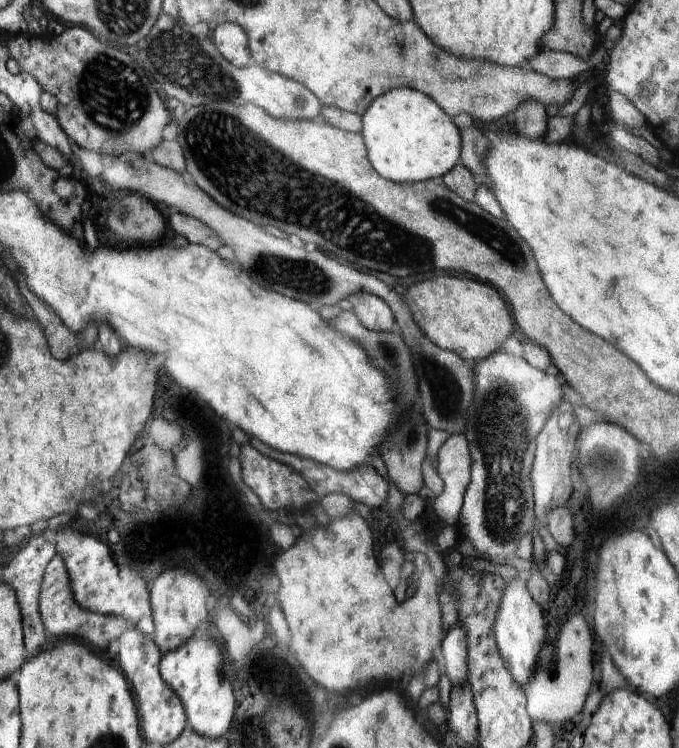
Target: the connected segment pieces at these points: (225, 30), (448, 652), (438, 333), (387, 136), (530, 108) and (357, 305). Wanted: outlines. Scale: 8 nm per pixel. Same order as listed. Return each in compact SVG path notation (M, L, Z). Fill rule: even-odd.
M220 22L213 34L214 46L222 57L237 68L251 64L251 54L245 31L234 22Z
M456 622L445 633L440 644L446 660L445 673L452 686L461 685L468 676L467 640L466 631L460 626L460 622Z
M460 276L428 278L412 284L401 296L422 334L438 348L457 353L467 362L480 362L497 353L502 342L512 335L511 313L500 294L476 280Z
M394 88L374 98L362 118L362 142L372 170L394 183L438 179L460 159L459 128L440 106L422 92Z
M538 100L520 102L516 110L512 110L512 121L515 123L517 132L526 138L540 140L547 132L548 114L546 106L540 104Z
M370 292L350 294L347 300L352 304L352 311L356 314L359 322L367 330L391 332L394 328L395 319L392 310Z

